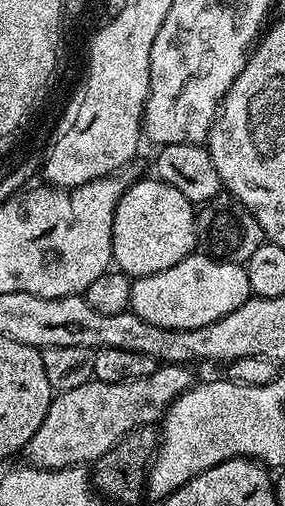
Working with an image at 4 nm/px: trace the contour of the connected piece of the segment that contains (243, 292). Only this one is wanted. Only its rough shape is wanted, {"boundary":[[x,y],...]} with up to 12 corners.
{"boundary":[[194,254],[136,277],[129,306],[191,330],[251,299],[246,265]]}

